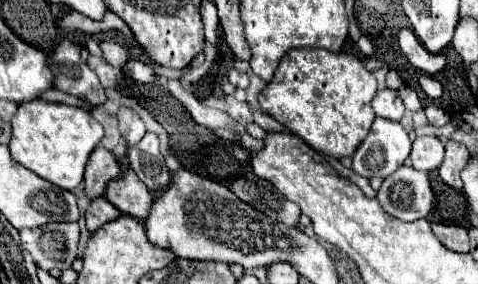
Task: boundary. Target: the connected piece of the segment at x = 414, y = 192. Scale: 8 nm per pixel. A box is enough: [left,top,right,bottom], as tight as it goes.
[377,165,433,221]

